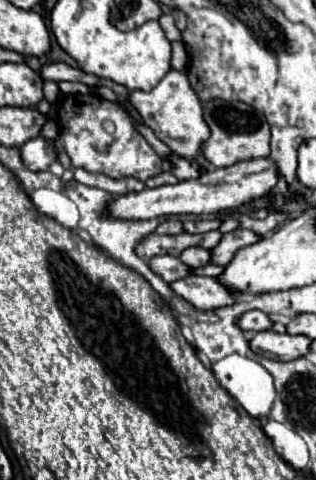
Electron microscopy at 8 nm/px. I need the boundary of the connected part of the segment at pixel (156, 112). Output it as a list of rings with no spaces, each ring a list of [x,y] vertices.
[[[169,70],[153,90],[129,92],[129,102],[139,112],[141,120],[155,132],[155,136],[161,142],[165,142],[173,152],[181,154],[183,158],[193,158],[193,160],[199,158],[201,142],[205,142],[205,138],[209,136],[209,128],[205,126],[201,102],[193,92],[193,88],[189,86],[185,72]]]

